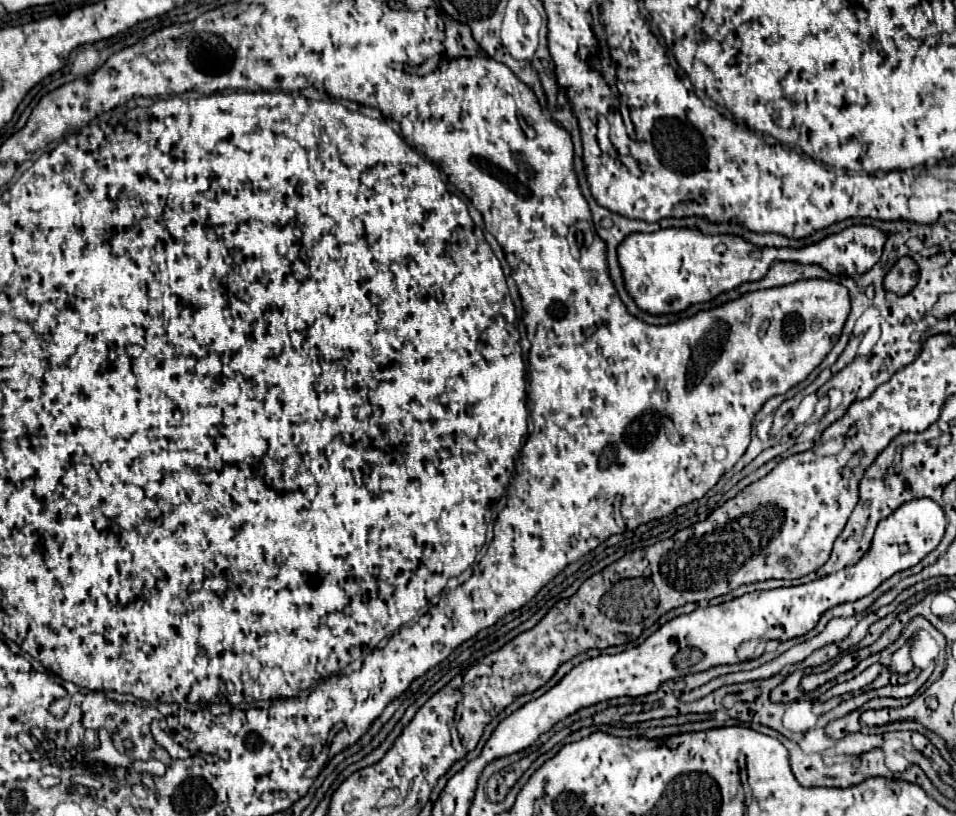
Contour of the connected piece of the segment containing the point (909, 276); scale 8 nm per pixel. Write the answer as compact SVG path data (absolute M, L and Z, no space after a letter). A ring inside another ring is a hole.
M901 257L883 279L885 291L893 291L895 295L907 295L915 285L917 285L917 263L911 257Z

